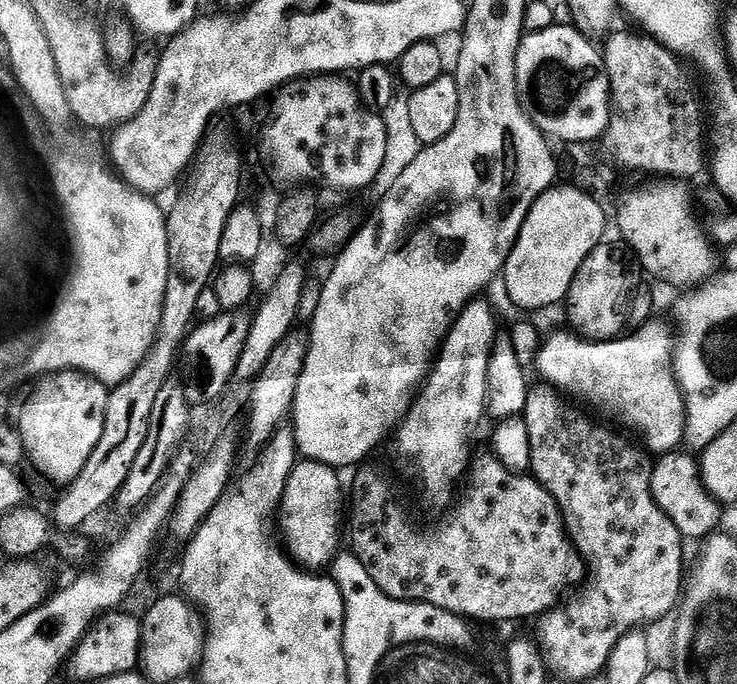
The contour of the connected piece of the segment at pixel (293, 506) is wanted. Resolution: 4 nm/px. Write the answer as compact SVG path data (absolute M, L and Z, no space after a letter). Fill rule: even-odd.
M301 459L286 482L278 511L278 532L287 555L305 570L327 569L341 551L340 476L329 464Z

